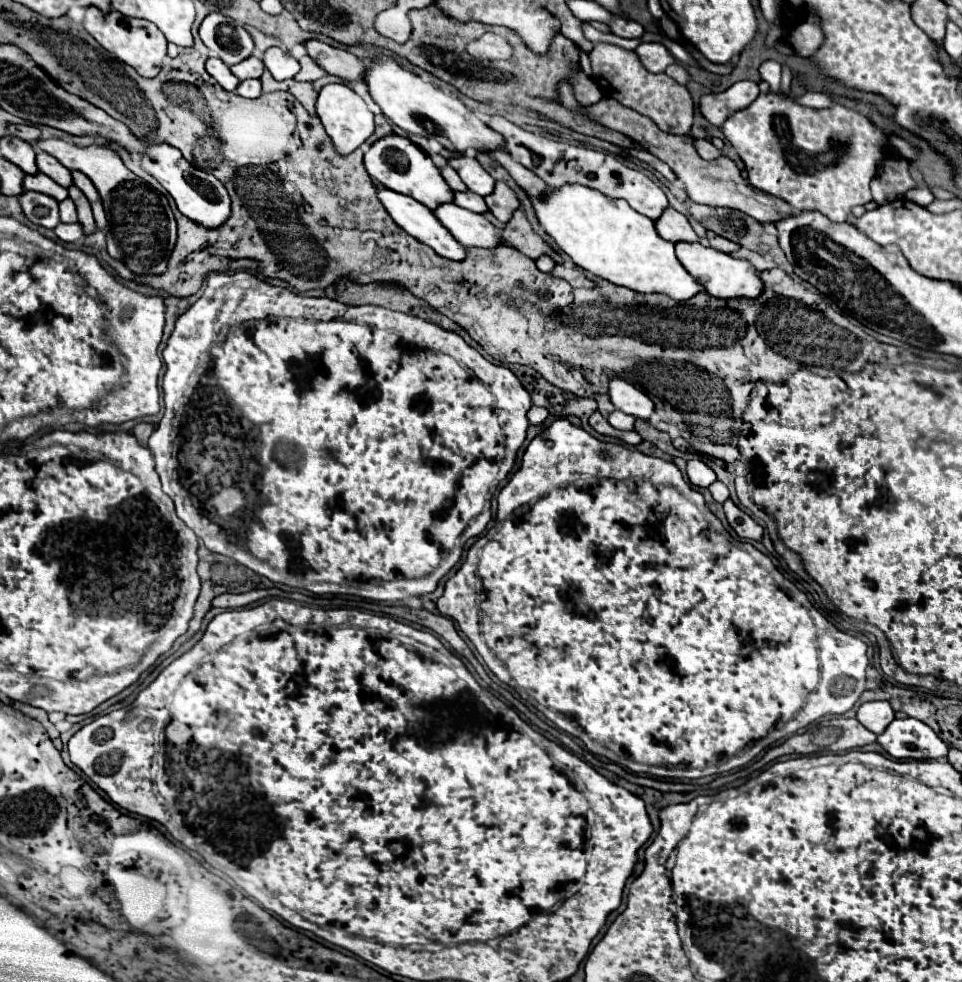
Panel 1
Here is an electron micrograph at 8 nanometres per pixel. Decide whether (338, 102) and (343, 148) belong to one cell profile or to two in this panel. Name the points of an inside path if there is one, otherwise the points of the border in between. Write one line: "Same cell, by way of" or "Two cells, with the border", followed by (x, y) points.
Same cell, by way of (342, 142)

